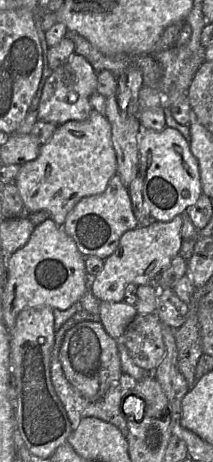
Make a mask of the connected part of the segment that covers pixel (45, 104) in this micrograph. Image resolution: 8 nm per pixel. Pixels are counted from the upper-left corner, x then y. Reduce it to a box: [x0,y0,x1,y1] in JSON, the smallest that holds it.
[38,53,97,126]

